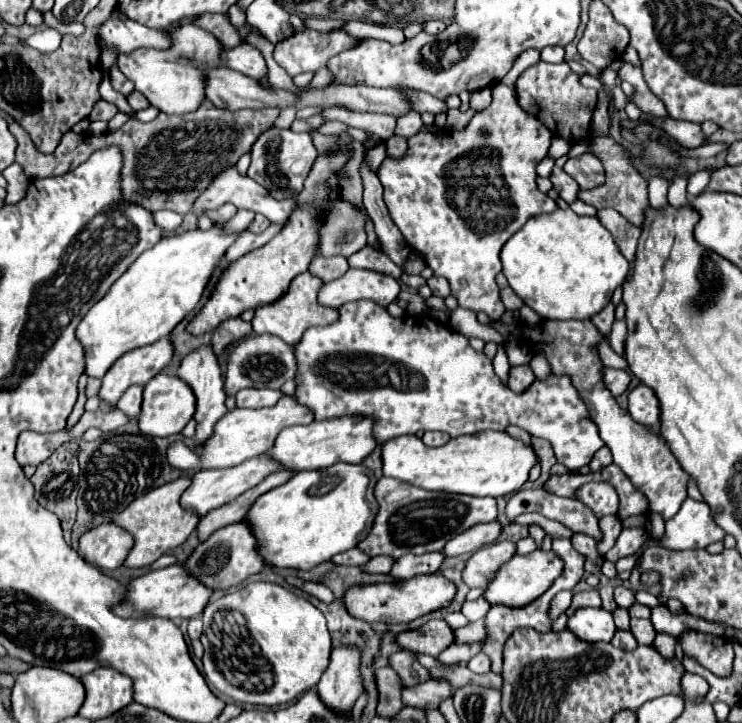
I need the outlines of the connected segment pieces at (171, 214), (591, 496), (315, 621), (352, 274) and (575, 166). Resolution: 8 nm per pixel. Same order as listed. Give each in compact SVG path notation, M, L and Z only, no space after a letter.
M155 211L153 213L153 219L155 219L155 223L163 229L163 231L173 231L173 229L177 229L179 225L181 225L181 215L179 213L175 213L175 211Z
M591 481L577 489L575 499L593 509L597 517L615 515L619 509L619 497L617 491L613 491L613 485L607 485L607 481Z
M249 583L203 611L205 679L221 695L251 705L283 705L313 689L329 667L331 635L323 613L275 583Z
M349 269L343 277L323 285L323 289L319 291L319 303L337 309L349 301L371 299L381 307L387 307L397 299L399 291L399 281L389 275L377 271Z
M583 153L579 157L569 157L565 167L565 173L569 173L581 189L593 189L605 181L605 171L601 161L593 153Z

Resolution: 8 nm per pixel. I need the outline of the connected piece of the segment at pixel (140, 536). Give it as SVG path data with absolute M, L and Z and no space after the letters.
M181 477L159 489L153 489L141 497L137 497L137 501L127 505L125 511L121 511L117 517L113 517L113 523L119 525L121 529L125 529L127 533L131 533L135 539L129 555L125 557L125 563L123 563L125 567L129 567L129 569L149 567L165 551L175 549L177 545L187 541L187 537L193 533L193 529L199 523L195 513L189 513L179 505L179 497L189 487L189 483L191 483L189 477Z

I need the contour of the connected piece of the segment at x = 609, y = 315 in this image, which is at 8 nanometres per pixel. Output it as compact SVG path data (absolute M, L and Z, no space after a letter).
M609 303L607 309L603 309L601 313L597 313L597 315L593 317L593 323L597 325L597 329L599 329L605 337L609 335L609 329L611 329L611 325L613 325L613 321L615 321L613 313L615 313L615 307L613 307L613 303Z

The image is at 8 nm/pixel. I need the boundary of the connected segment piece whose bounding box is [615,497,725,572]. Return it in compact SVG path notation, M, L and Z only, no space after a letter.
M687 497L679 509L679 513L675 517L671 517L667 523L665 523L665 535L661 539L655 539L651 537L647 545L643 545L635 555L627 556L623 559L620 559L616 563L616 570L618 572L623 571L632 571L633 567L636 564L638 557L652 546L661 546L667 547L667 549L675 549L675 551L685 551L685 549L703 549L715 541L723 541L725 537L725 531L713 521L713 513L709 509L709 505L705 501L695 501L691 497Z

